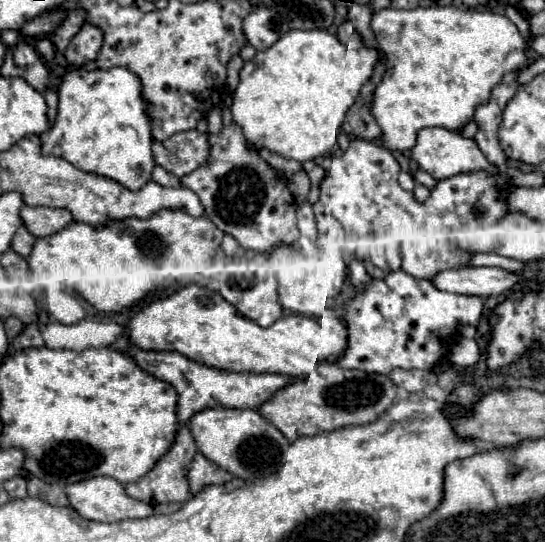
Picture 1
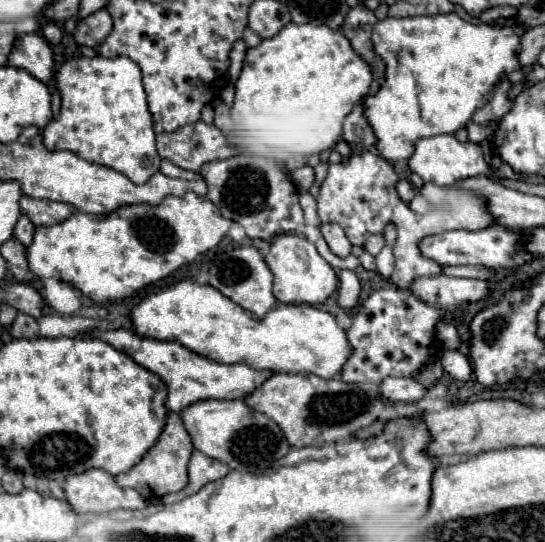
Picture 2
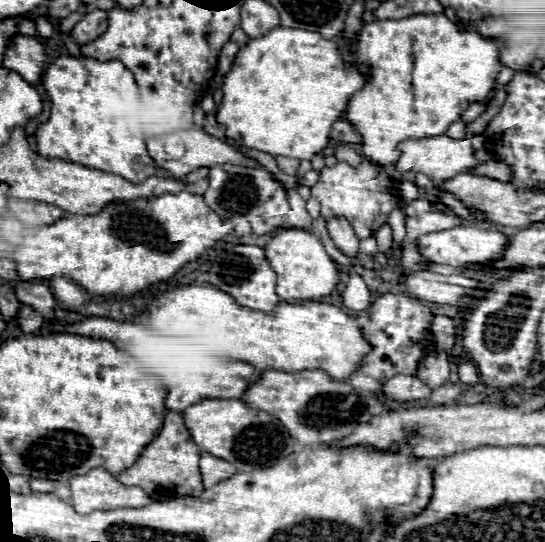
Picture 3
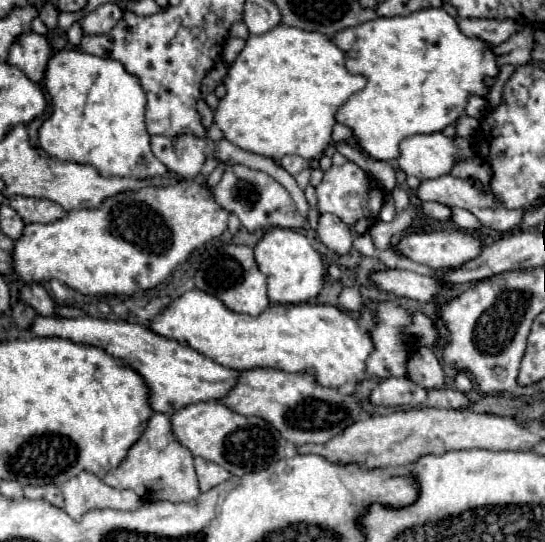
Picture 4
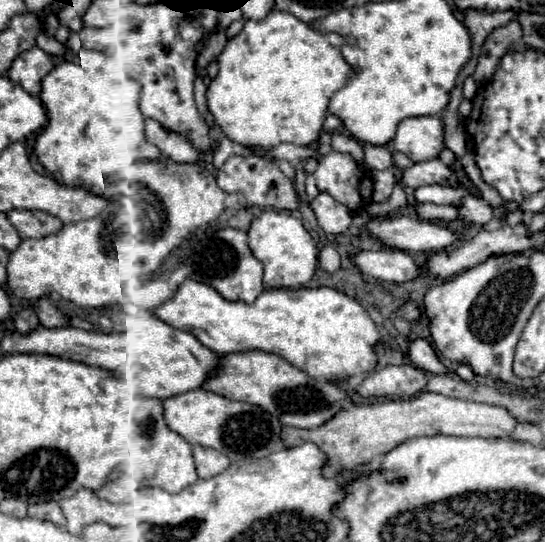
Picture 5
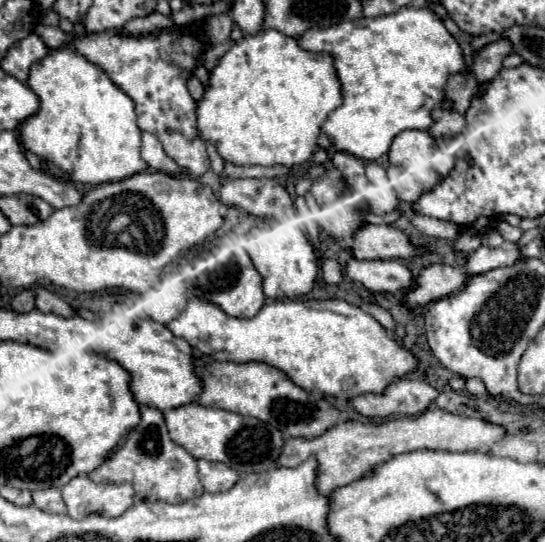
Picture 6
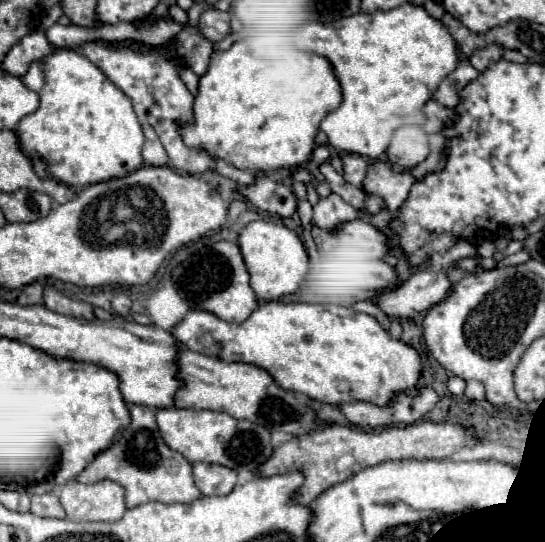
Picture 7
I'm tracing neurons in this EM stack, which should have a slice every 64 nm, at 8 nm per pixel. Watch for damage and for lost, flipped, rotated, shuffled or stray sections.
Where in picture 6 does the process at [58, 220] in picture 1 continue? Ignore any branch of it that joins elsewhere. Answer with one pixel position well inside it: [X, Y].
[25, 209]

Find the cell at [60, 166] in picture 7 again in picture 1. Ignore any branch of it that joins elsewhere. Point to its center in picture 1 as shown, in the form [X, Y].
[103, 126]

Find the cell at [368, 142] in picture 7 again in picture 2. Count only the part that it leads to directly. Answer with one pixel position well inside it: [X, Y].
[440, 70]

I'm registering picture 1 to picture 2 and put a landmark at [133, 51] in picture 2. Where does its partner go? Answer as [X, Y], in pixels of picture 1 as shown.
[126, 60]

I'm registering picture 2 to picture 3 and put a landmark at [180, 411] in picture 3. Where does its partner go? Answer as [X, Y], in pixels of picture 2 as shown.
[174, 413]

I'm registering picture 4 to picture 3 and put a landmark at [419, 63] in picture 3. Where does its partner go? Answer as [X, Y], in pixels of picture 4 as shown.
[425, 61]

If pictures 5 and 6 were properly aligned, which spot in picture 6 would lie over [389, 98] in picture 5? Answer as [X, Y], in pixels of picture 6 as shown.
[388, 115]

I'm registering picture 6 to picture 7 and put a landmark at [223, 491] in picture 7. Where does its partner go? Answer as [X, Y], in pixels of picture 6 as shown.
[226, 489]

